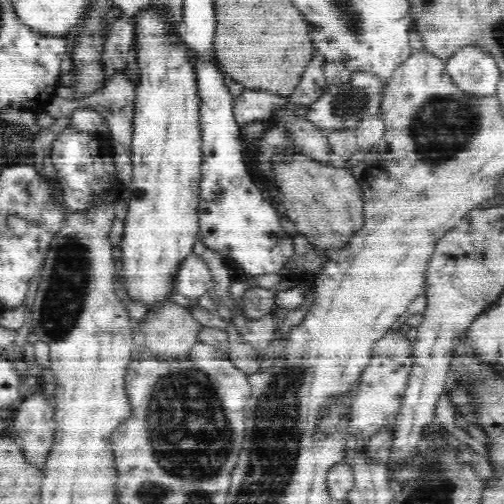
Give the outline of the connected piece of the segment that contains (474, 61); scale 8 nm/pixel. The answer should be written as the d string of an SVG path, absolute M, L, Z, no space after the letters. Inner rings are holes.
M476 47L462 49L447 60L446 68L462 94L476 99L495 98L500 71L494 59L484 51Z

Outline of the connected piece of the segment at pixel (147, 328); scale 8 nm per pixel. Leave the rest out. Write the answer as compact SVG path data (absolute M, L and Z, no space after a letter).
M168 302L161 305L161 310L149 322L142 324L141 332L145 334L145 349L152 353L152 356L159 359L176 359L187 356L195 344L202 342L203 328L201 321L193 315L192 309Z

